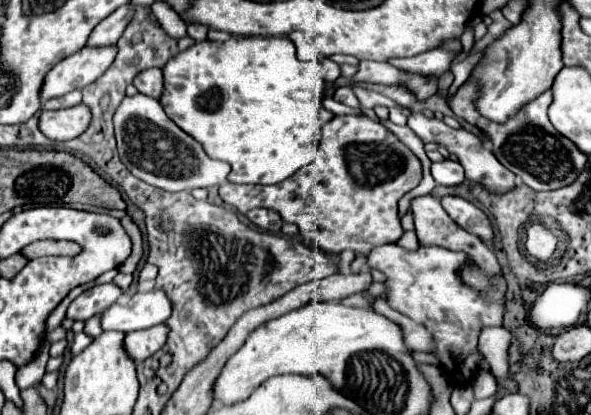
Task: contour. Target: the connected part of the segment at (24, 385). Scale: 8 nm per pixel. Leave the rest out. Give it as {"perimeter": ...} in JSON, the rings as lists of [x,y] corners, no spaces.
{"perimeter":[[[44,341],[44,343],[40,345],[38,353],[34,355],[34,359],[16,371],[16,385],[18,385],[20,389],[28,389],[28,387],[36,385],[36,383],[42,379],[44,369],[46,369],[46,361],[50,359],[48,347],[50,347],[50,345]]]}

